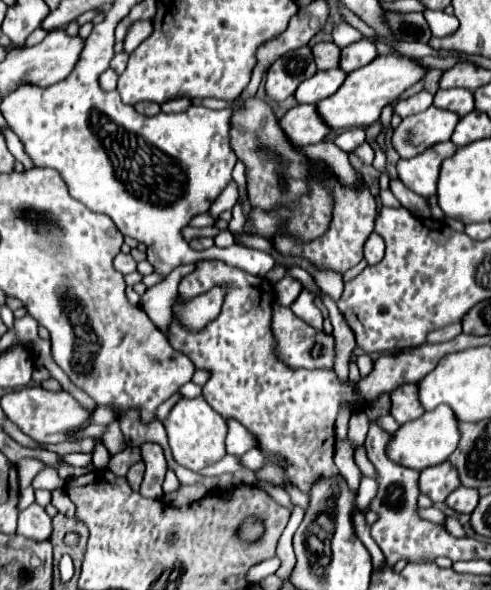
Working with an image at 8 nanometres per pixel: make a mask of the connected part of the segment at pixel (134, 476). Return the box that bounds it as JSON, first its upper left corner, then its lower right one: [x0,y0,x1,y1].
[126,460,144,490]

